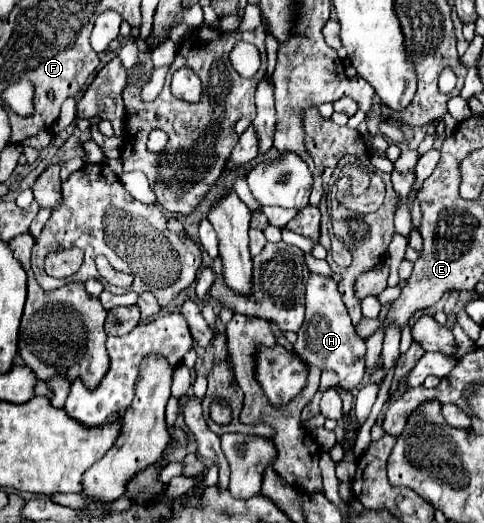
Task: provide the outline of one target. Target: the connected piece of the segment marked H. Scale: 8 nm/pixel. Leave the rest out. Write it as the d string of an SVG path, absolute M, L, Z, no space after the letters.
M309 274L307 280L307 312L305 322L297 332L295 354L321 370L331 368L339 376L339 386L345 390L353 390L361 384L365 376L365 342L355 334L355 328L349 320L347 308L337 290L337 282L329 276Z

